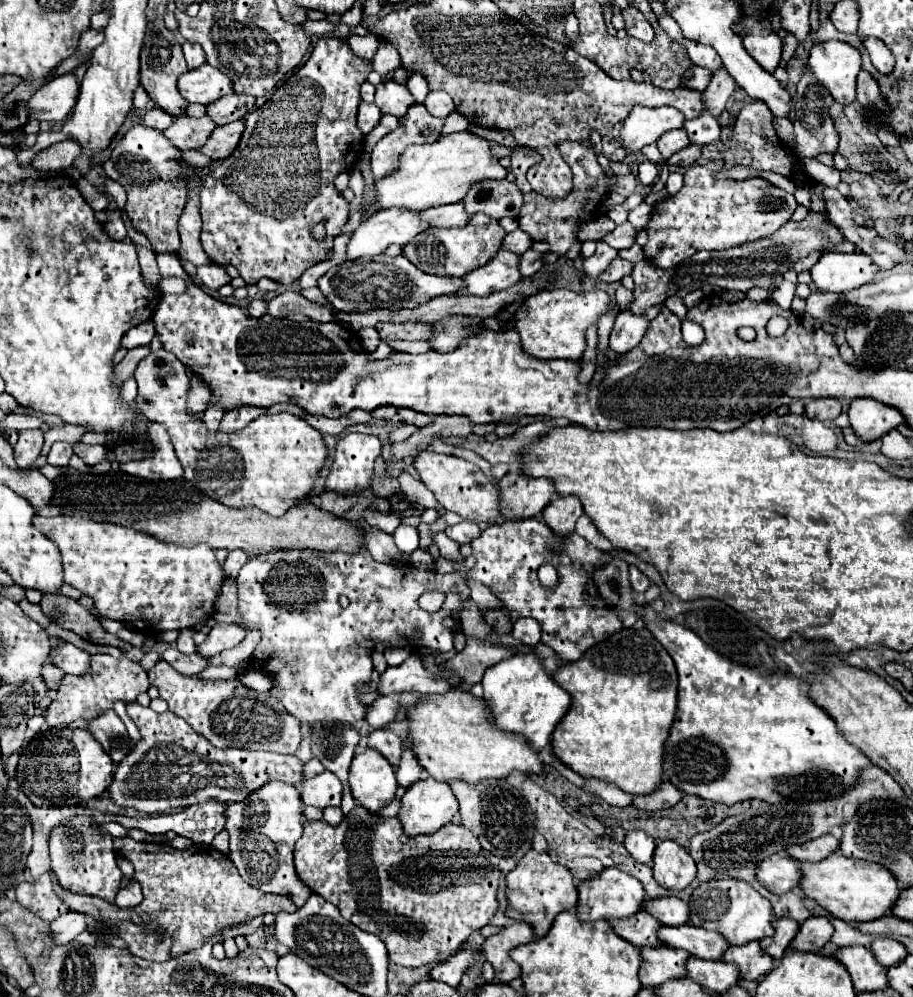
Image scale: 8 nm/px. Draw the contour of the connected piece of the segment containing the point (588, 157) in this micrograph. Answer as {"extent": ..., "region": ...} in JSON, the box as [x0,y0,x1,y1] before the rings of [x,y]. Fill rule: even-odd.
{"extent":[511,141,635,257],"region":[[[565,141],[563,145],[559,145],[559,153],[561,153],[563,161],[573,171],[573,189],[563,199],[547,199],[547,197],[535,193],[533,189],[525,189],[525,173],[527,173],[529,167],[537,165],[537,159],[539,159],[539,153],[535,153],[535,149],[527,149],[527,147],[515,149],[513,155],[511,155],[511,171],[517,177],[515,185],[519,185],[519,189],[525,195],[523,209],[521,209],[519,217],[517,217],[519,227],[525,233],[529,233],[533,237],[533,241],[549,243],[551,251],[555,251],[555,253],[559,253],[563,257],[577,243],[579,227],[595,215],[595,207],[601,203],[601,199],[605,195],[619,193],[619,195],[629,197],[629,193],[635,191],[635,175],[629,171],[627,163],[611,163],[611,167],[613,167],[613,171],[617,175],[617,185],[611,185],[611,179],[603,173],[603,169],[601,169],[601,165],[599,165],[599,161],[597,161],[591,147],[585,147],[585,145],[575,143],[575,141]]]}

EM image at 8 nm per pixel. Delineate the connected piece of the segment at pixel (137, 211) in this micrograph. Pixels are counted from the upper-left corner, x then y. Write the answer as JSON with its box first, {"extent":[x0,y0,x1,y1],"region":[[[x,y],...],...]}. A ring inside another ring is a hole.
{"extent":[105,125,187,253],"region":[[[133,125],[105,163],[107,177],[121,183],[127,191],[125,213],[129,221],[149,239],[155,253],[179,251],[177,221],[187,201],[185,167],[187,163],[181,159],[181,151],[167,141],[163,131],[149,129],[145,125]]]}

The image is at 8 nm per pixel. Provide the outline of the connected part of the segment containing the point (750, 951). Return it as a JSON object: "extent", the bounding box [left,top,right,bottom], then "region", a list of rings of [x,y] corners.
{"extent":[723,941,773,981],"region":[[[751,941],[741,947],[729,947],[723,953],[723,961],[735,963],[739,967],[741,979],[747,981],[761,981],[773,969],[773,959],[767,957],[767,953],[763,953],[757,941]]]}

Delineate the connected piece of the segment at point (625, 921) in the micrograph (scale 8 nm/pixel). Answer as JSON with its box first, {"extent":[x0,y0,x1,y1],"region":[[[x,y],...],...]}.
{"extent":[609,913,661,947],"region":[[[635,913],[635,917],[623,917],[623,919],[609,919],[613,931],[623,937],[625,941],[629,941],[635,947],[659,947],[659,939],[657,939],[657,931],[661,927],[661,923],[651,917],[649,913]]]}

